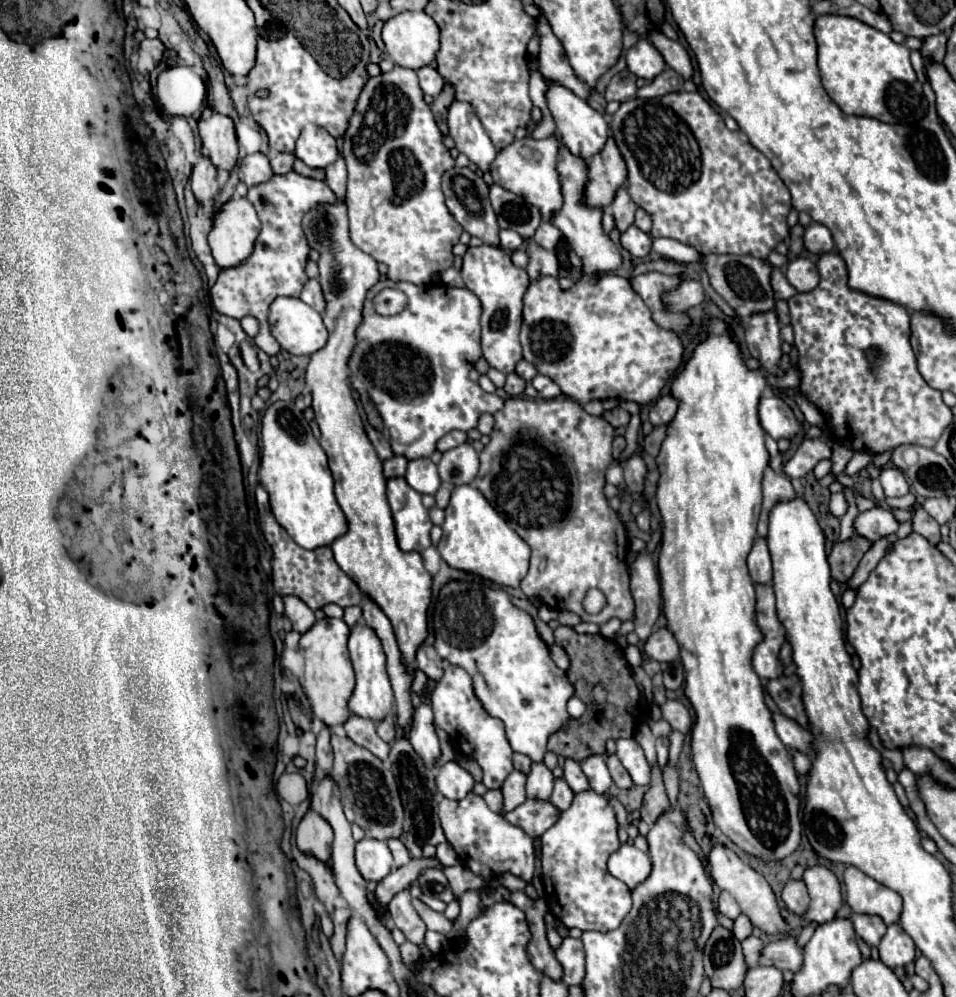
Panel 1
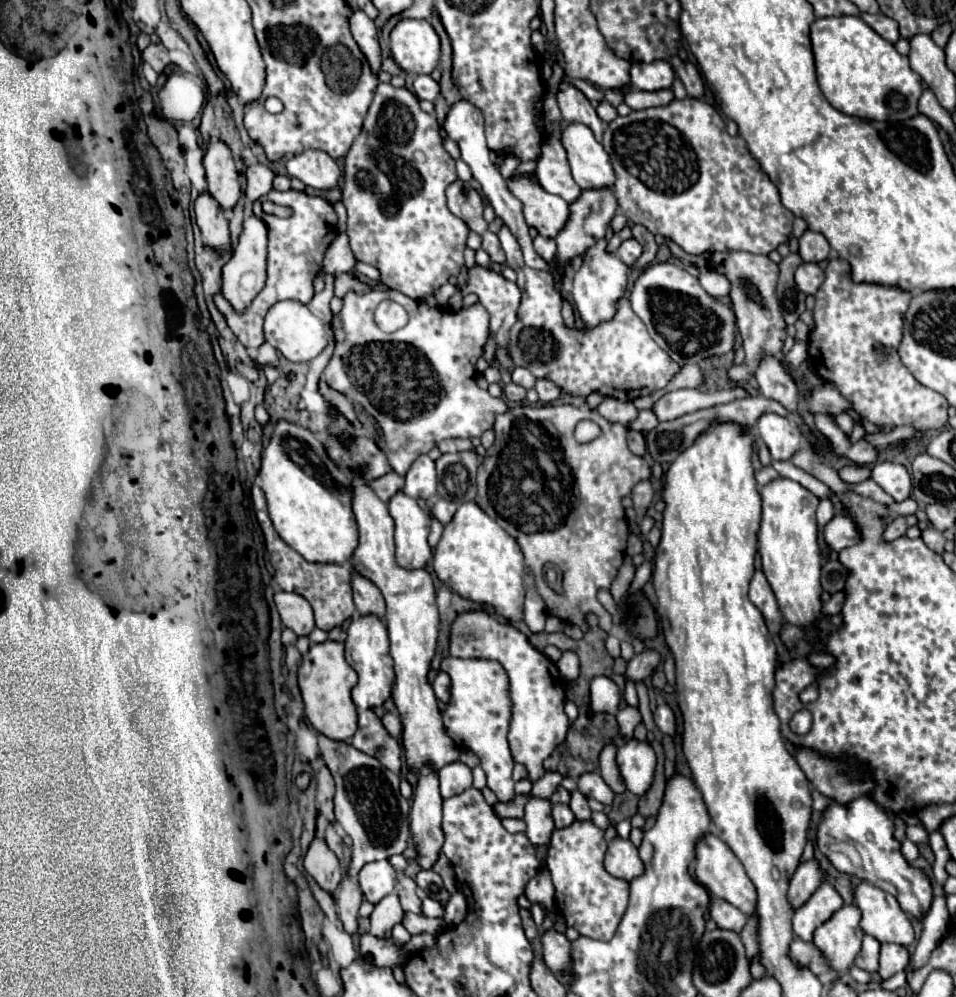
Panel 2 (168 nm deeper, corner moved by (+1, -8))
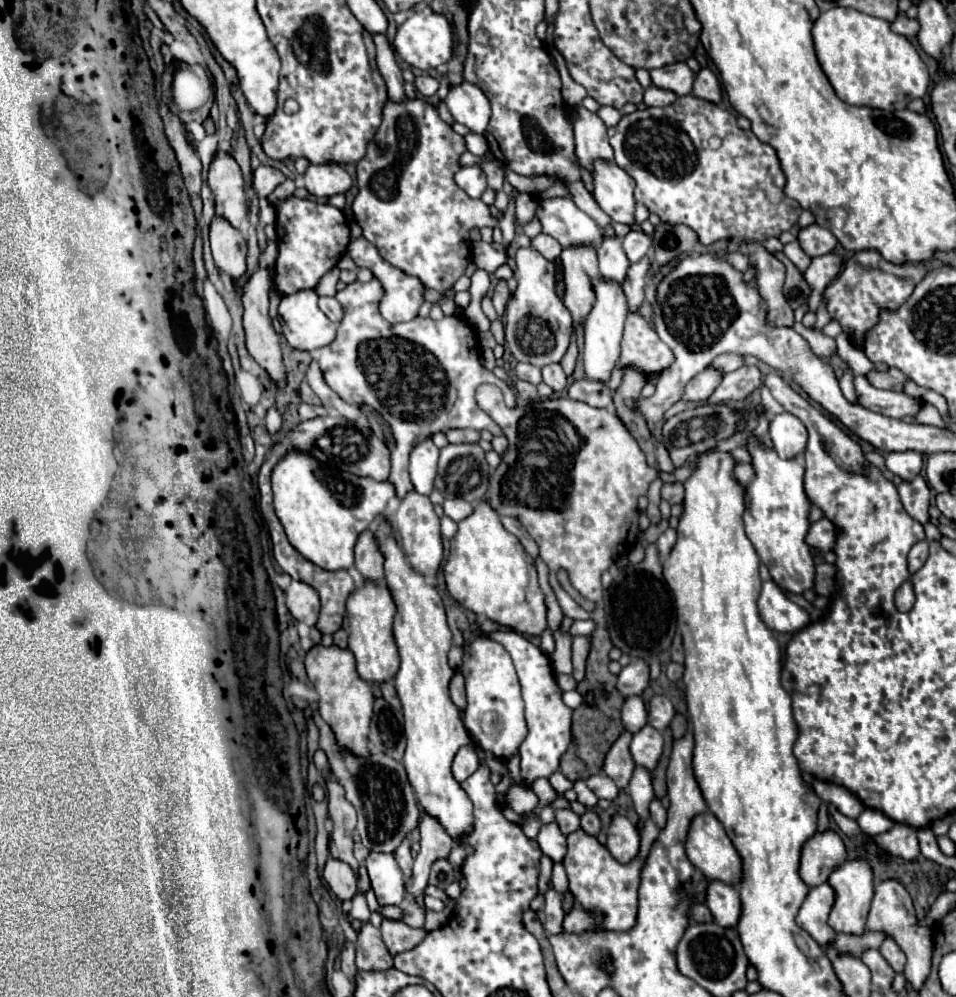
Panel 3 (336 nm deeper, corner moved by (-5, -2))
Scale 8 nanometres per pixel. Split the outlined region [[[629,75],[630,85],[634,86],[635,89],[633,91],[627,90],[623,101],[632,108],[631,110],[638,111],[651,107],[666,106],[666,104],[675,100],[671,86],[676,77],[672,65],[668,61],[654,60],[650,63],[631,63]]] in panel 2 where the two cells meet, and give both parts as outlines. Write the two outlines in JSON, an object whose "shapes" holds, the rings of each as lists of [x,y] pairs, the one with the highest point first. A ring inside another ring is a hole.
{"shapes":[[[[654,60],[650,63],[631,63],[629,75],[630,85],[642,91],[671,88],[676,79],[672,65],[666,60]]],[[[663,88],[662,90],[656,91],[627,90],[623,101],[632,108],[631,110],[638,111],[651,107],[666,106],[666,104],[670,104],[672,100],[675,100],[672,89]]]]}

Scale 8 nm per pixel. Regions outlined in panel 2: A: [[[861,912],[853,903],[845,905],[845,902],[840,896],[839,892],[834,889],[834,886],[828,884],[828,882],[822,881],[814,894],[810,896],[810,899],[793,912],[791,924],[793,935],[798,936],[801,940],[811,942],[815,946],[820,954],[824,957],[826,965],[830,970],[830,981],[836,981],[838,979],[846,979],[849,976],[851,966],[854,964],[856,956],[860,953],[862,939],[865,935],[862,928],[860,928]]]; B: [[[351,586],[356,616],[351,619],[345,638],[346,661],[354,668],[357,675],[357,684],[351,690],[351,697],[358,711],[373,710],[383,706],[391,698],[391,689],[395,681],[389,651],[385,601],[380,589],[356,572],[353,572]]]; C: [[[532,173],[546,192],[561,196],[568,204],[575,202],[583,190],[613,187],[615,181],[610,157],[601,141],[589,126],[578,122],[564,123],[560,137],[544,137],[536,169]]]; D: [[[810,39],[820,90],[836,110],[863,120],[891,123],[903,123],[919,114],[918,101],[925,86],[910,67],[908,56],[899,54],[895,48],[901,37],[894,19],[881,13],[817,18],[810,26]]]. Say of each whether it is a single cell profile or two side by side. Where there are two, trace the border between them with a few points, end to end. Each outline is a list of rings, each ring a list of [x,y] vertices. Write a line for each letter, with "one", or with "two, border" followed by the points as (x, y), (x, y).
A: two, border (844, 905), (813, 932), (811, 943)
B: two, border (356, 615), (373, 614), (385, 626)
C: two, border (559, 137), (558, 139), (565, 150), (571, 176), (574, 182), (583, 189)
D: two, border (859, 15), (864, 22), (893, 44)

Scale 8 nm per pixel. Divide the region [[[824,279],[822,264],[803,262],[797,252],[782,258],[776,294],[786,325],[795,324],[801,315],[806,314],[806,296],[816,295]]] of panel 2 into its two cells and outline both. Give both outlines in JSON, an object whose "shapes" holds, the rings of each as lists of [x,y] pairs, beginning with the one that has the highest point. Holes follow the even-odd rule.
{"shapes":[[[[791,252],[779,263],[779,279],[776,294],[786,325],[795,324],[801,315],[806,314],[806,294],[797,290],[794,281],[795,270],[802,264],[802,257]]],[[[803,262],[795,270],[794,281],[797,290],[806,295],[816,295],[816,291],[824,283],[825,271],[822,264]]]]}

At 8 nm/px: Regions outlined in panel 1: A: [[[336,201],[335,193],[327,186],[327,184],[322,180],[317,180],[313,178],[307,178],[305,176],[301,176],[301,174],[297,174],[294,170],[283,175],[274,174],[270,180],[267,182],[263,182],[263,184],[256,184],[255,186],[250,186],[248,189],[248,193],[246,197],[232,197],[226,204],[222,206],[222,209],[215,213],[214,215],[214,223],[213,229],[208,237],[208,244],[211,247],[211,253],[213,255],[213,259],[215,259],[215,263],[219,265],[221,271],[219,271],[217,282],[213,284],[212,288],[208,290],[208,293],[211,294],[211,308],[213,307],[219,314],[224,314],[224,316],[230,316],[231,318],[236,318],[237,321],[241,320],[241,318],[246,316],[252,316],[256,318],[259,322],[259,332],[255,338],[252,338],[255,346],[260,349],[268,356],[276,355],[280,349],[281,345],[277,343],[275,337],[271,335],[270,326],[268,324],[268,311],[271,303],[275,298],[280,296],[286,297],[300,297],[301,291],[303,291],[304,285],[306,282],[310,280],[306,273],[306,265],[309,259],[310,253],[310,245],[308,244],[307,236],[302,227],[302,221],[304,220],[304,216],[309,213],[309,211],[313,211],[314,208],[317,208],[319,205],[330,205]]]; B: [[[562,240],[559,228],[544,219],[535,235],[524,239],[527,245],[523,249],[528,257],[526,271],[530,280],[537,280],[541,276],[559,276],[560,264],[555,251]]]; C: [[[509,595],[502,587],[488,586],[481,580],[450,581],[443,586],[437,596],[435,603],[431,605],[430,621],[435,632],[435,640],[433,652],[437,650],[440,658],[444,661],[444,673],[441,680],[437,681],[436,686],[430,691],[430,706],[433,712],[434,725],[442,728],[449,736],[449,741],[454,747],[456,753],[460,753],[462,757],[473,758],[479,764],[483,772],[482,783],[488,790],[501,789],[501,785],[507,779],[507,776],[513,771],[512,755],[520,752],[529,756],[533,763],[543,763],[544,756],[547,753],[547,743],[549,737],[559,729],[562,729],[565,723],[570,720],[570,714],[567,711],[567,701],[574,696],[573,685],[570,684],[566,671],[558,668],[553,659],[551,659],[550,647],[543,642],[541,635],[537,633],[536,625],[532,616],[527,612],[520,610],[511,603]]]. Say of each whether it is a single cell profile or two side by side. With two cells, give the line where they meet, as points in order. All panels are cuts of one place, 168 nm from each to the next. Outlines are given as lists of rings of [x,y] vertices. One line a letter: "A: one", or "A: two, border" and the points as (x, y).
A: two, border (246, 196), (257, 214), (260, 231), (253, 251), (237, 266), (221, 270)
B: two, border (532, 236), (542, 247), (554, 252)
C: two, border (444, 661), (460, 665), (467, 672), (481, 705), (504, 724), (505, 737), (514, 751)

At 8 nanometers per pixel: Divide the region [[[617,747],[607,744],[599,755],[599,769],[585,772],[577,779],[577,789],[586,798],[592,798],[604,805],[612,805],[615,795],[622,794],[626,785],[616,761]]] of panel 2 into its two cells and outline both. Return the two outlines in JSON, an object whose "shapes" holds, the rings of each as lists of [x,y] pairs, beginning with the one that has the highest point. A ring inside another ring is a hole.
{"shapes":[[[[607,744],[599,755],[599,771],[606,784],[615,792],[615,795],[622,794],[626,789],[626,785],[616,761],[617,747],[615,744]]],[[[599,769],[594,772],[585,772],[577,779],[577,789],[586,798],[592,798],[604,805],[612,805],[615,792],[606,784]]]]}

